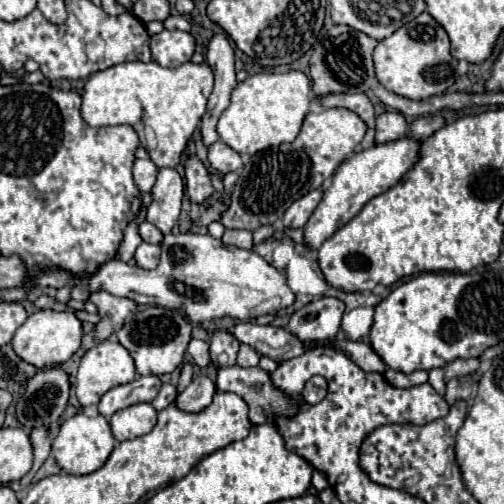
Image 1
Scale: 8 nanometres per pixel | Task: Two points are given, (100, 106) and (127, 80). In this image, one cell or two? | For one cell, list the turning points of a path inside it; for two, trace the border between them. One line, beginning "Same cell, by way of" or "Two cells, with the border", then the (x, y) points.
Same cell, by way of (104, 97)

